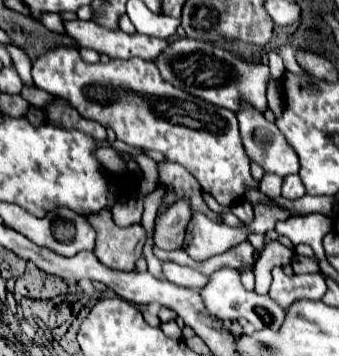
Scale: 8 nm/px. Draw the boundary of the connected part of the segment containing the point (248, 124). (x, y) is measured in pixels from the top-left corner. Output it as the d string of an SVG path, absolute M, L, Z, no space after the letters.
M239 112L239 132L245 152L251 162L257 162L267 174L277 174L281 178L299 172L299 158L295 150L281 136L273 122L267 122L259 112Z

